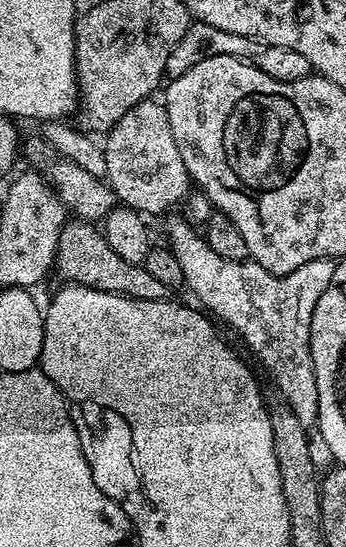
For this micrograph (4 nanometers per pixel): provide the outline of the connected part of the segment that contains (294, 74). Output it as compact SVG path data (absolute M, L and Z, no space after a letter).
M194 22L184 34L180 46L172 50L172 55L168 58L166 76L170 78L179 76L184 74L184 70L192 70L196 62L204 62L204 58L217 56L237 56L248 64L254 64L261 72L268 74L268 78L276 78L280 82L296 82L300 78L311 75L312 72L308 58L304 58L304 54L299 54L297 50L284 46L268 46L258 40L244 38L240 34L228 34L228 30L216 30L207 24Z

